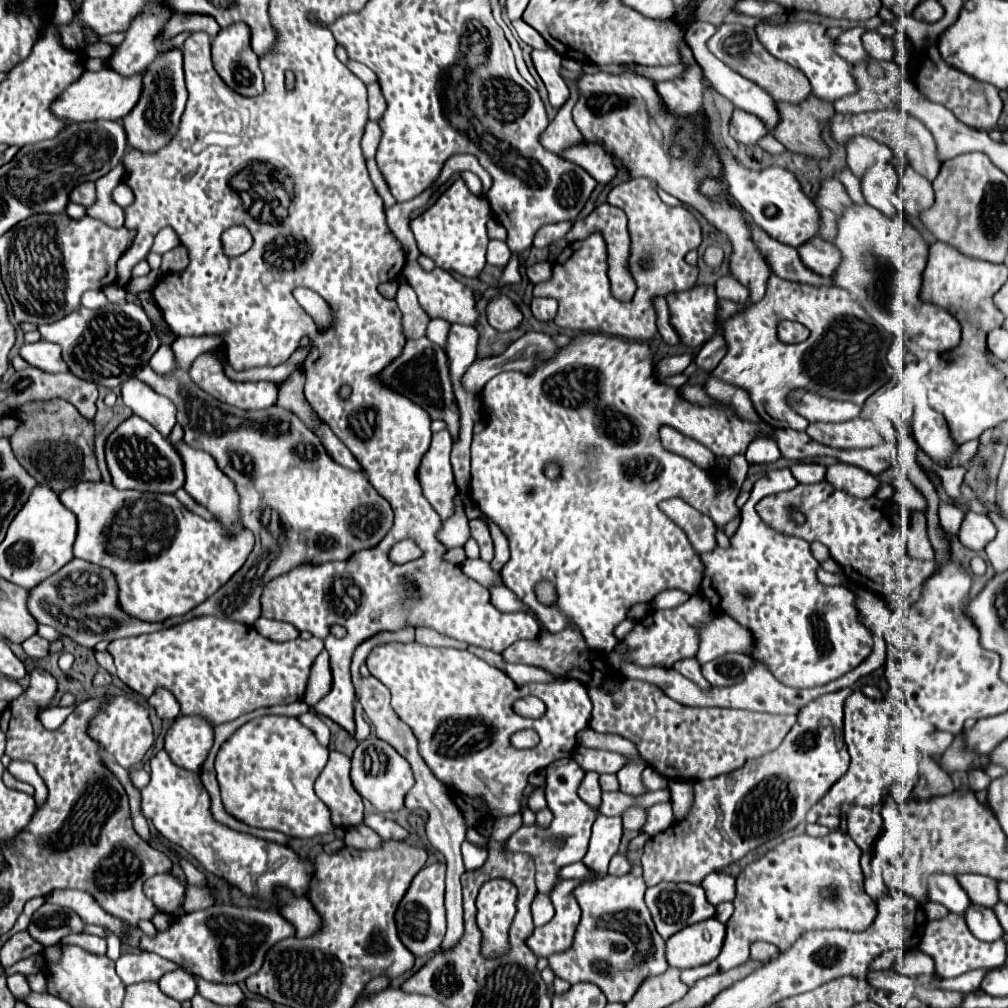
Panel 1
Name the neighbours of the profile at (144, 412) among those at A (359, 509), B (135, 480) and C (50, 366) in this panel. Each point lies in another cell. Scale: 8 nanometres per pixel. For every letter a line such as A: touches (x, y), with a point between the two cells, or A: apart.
A: touches (176, 410)
B: touches (151, 425)
C: apart

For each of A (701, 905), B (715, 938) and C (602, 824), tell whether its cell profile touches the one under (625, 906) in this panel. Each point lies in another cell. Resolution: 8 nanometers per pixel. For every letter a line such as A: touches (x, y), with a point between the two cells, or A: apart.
A: touches (651, 916)
B: touches (664, 953)
C: touches (598, 879)

